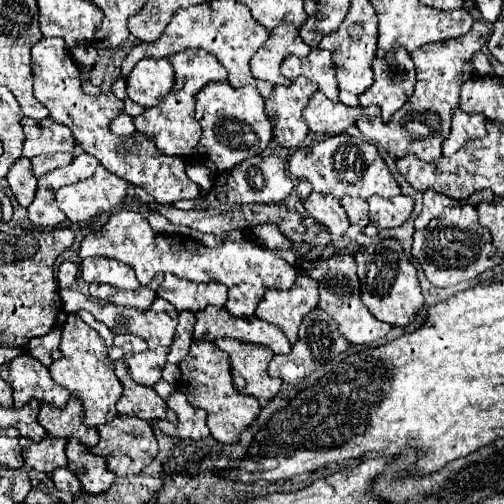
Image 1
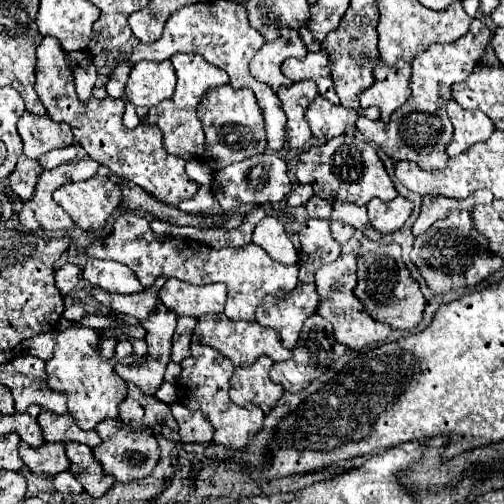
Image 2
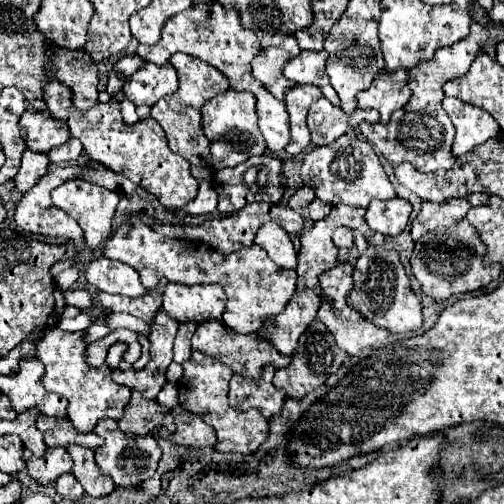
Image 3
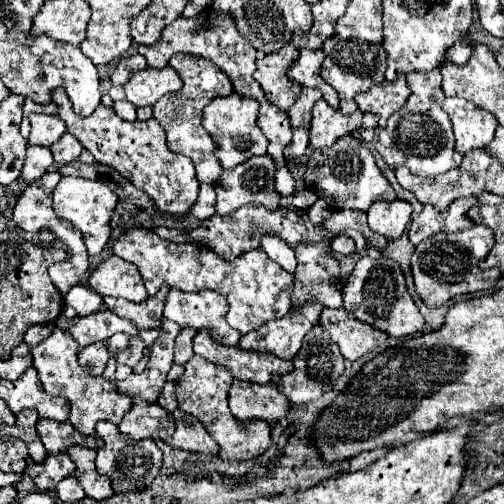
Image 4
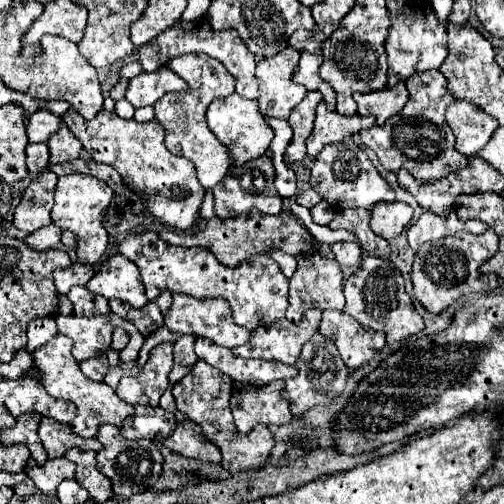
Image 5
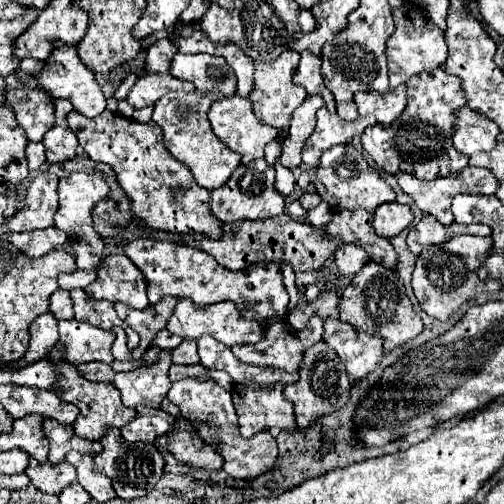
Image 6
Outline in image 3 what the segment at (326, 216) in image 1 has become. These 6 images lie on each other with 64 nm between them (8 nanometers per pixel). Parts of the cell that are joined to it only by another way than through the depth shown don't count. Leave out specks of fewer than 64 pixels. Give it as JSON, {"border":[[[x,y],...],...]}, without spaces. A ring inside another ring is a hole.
{"border":[[[312,200],[308,206],[309,215],[312,221],[318,221],[318,218],[322,218],[322,216],[328,216],[328,212],[330,212],[330,204],[325,204],[326,202],[322,202],[322,200]],[[338,228],[334,234],[332,234],[332,240],[338,248],[350,248],[354,244],[354,236],[352,236],[352,230],[350,228]]]}

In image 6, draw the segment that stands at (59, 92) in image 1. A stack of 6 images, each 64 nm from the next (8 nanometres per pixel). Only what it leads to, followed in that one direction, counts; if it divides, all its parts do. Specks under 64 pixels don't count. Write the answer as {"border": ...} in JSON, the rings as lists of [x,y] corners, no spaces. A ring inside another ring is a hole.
{"border":[[[76,110],[68,116],[68,126],[76,134],[86,154],[114,168],[120,186],[132,200],[132,210],[140,222],[154,230],[176,234],[220,236],[220,222],[210,212],[210,192],[200,188],[186,164],[176,160],[162,144],[162,128],[156,122],[140,124],[104,110],[96,118],[84,118]]]}

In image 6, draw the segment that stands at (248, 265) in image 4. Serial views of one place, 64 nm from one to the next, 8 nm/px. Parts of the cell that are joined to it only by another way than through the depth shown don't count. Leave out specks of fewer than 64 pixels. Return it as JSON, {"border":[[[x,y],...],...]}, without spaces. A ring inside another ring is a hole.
{"border":[[[136,238],[126,244],[124,254],[142,270],[148,284],[148,300],[150,304],[160,302],[164,296],[174,298],[190,298],[196,306],[216,304],[222,300],[230,300],[236,304],[238,312],[246,320],[256,320],[258,324],[274,324],[276,320],[286,318],[288,310],[288,292],[284,286],[284,278],[280,266],[276,262],[256,262],[246,266],[244,270],[228,270],[222,268],[210,254],[204,250],[196,250],[190,246],[180,246],[174,242],[162,242],[152,238]]]}

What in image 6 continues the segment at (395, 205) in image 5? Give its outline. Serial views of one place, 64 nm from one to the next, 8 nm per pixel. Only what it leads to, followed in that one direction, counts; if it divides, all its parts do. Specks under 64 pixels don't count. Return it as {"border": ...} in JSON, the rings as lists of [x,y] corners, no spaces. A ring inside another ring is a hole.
{"border":[[[388,202],[388,204],[380,204],[374,210],[372,226],[378,236],[394,238],[404,228],[408,228],[412,224],[412,220],[414,220],[414,214],[408,206],[402,206],[398,202]]]}

